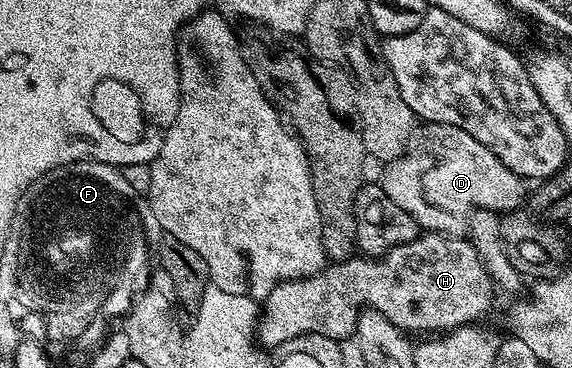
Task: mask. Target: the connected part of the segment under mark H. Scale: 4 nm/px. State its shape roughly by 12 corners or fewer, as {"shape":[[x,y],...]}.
{"shape":[[426,231],[264,299],[270,351],[342,343],[380,311],[407,334],[481,322],[496,286],[464,238]]}

